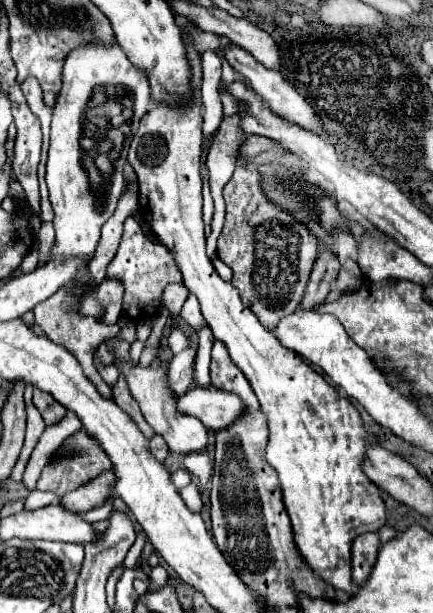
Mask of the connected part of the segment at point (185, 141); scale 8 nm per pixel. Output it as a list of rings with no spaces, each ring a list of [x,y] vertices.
[[[187,46],[187,58],[193,70],[193,90],[187,106],[167,106],[155,102],[151,112],[141,118],[139,130],[131,140],[127,162],[137,174],[139,182],[139,214],[151,226],[153,234],[167,246],[175,262],[183,274],[185,288],[199,298],[201,314],[207,320],[207,326],[213,330],[215,340],[221,340],[231,360],[241,368],[241,372],[251,382],[261,410],[267,416],[269,424],[269,444],[267,444],[267,462],[277,470],[279,482],[283,488],[283,502],[293,526],[293,542],[307,562],[307,566],[323,578],[335,590],[343,590],[345,594],[353,594],[351,584],[351,544],[359,534],[377,532],[385,524],[385,504],[377,494],[379,488],[371,484],[371,480],[361,470],[361,460],[365,456],[365,448],[373,444],[373,436],[363,430],[363,422],[359,412],[349,402],[349,398],[341,396],[333,386],[325,382],[321,374],[317,374],[307,362],[279,344],[279,340],[267,332],[257,316],[243,306],[239,298],[239,290],[229,282],[223,282],[215,272],[211,260],[205,254],[205,236],[203,236],[203,218],[201,218],[201,176],[199,176],[199,156],[201,156],[201,56]]]

